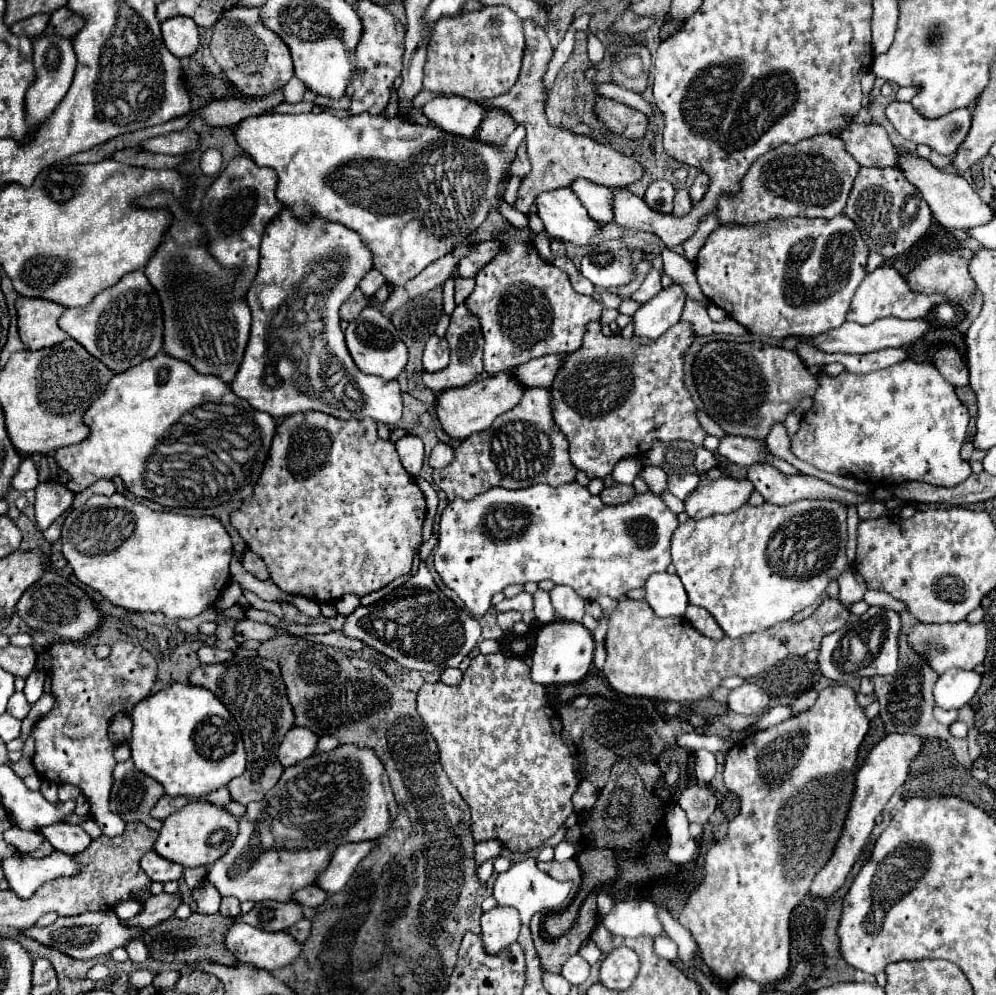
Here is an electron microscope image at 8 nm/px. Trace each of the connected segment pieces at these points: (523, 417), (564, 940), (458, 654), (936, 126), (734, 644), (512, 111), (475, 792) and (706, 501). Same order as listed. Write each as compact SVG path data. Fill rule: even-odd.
M527 389L521 401L507 413L499 415L489 429L467 437L455 449L453 463L445 469L433 471L433 481L447 493L447 499L453 501L455 497L473 499L491 487L523 489L535 483L557 487L575 481L575 475L577 469L569 461L567 439L561 429L553 425L553 417L549 415L547 389Z
M583 907L579 911L579 917L575 921L575 925L561 937L557 939L547 939L543 933L543 913L533 915L531 919L531 935L541 959L541 965L545 971L549 973L561 973L561 967L565 965L565 961L575 955L581 947L583 941L589 939L591 931L597 925L597 907Z
M421 561L419 563L419 569L417 573L407 581L403 583L401 587L393 589L387 597L383 597L381 601L369 605L369 607L363 607L359 605L345 621L345 627L343 627L345 635L349 637L355 637L355 639L361 639L363 643L371 645L373 649L377 649L379 653L395 659L399 665L407 667L407 669L415 669L415 671L443 671L447 667L459 667L459 663L469 655L469 651L479 643L479 633L481 633L481 627L479 627L479 621L467 613L465 609L457 607L433 581L427 565Z
M893 101L887 109L887 119L893 123L893 127L907 139L907 141L913 141L913 143L925 143L929 145L931 149L935 149L937 153L941 155L947 155L947 157L953 157L953 153L957 151L957 147L961 145L961 141L967 137L969 133L969 125L971 125L971 111L969 109L957 109L955 113L949 113L941 119L925 119L921 117L911 103L899 103L899 101Z
M623 599L611 613L609 631L605 639L607 661L603 673L609 685L623 695L637 695L647 699L691 703L709 697L725 677L753 677L767 667L789 657L801 657L821 645L827 633L833 633L845 625L849 611L837 601L823 601L813 615L799 623L781 621L769 629L749 633L737 639L713 641L701 635L683 617L657 617L649 609L647 601Z
M525 21L525 57L523 57L523 67L517 79L517 85L513 85L507 93L503 93L501 97L493 97L493 99L485 99L481 101L483 107L487 109L501 109L505 113L509 113L515 123L525 121L527 127L527 153L529 159L533 163L531 173L521 181L521 187L517 191L517 201L515 201L515 209L529 213L529 207L535 203L537 193L555 189L555 187L569 187L575 179L587 179L591 183L597 185L605 185L611 189L617 187L625 187L629 183L635 183L637 179L641 179L641 165L627 157L621 155L619 151L601 145L585 135L575 135L571 131L559 129L559 127L551 127L545 119L545 97L543 97L543 73L547 71L553 47L545 35L543 29L539 29L533 21Z
M493 653L493 655L477 655L477 657L473 657L471 665L463 673L463 679L461 679L459 685L449 687L449 685L441 683L441 681L437 681L437 683L425 683L419 689L417 711L423 717L423 721L427 723L431 735L437 741L439 759L441 759L441 765L443 765L445 773L449 775L451 783L457 787L457 791L461 793L461 797L465 799L465 803L471 809L471 835L473 835L475 843L497 839L497 841L501 841L501 845L505 849L525 853L525 851L541 847L561 827L561 823L573 813L571 795L574 794L579 784L579 780L576 778L573 769L574 758L567 745L563 743L563 739L561 739L561 719L557 717L557 713L549 705L547 687L541 685L541 683L535 683L531 679L531 669L529 669L529 665L521 657L511 657L511 655L505 655L505 653Z
M703 479L693 495L685 499L685 511L691 519L705 519L717 513L731 513L745 505L755 491L749 479Z

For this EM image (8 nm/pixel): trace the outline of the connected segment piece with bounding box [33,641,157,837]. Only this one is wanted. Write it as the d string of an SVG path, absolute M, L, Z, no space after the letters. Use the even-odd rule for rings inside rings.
M53 641L47 647L47 653L51 657L49 677L55 705L33 729L33 767L41 777L57 785L71 783L79 787L89 801L89 815L101 827L103 835L117 837L123 833L125 821L109 809L109 791L113 785L111 773L117 761L107 729L119 711L131 709L151 693L157 679L157 661L149 651L129 641L115 641L107 659L99 659L89 643L73 641Z

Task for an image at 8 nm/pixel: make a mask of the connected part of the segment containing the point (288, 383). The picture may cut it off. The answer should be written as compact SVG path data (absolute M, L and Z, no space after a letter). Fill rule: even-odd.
M283 207L281 213L269 221L269 225L263 233L261 265L259 265L257 277L253 281L253 287L249 287L249 291L247 291L247 303L251 307L253 323L251 323L251 337L249 337L249 345L247 345L241 369L235 377L235 381L231 383L233 393L237 397L249 401L249 405L255 411L265 411L271 417L287 417L287 415L293 415L299 411L323 411L323 413L329 413L339 419L371 417L377 423L395 425L401 419L401 409L403 409L399 383L395 379L385 381L381 377L361 373L347 351L345 337L339 327L341 303L355 291L359 281L371 269L373 269L373 255L371 255L369 247L363 243L361 235L357 235L355 231L351 231L349 227L345 227L341 223L331 223L325 219L321 221L319 217L311 217L307 223L299 221L291 213L291 209ZM329 255L343 257L343 275L337 279L337 283L333 283L329 287L329 293L325 295L325 299L319 301L319 305L321 305L319 313L307 313L305 325L293 323L293 317L285 319L281 313L289 313L287 299L297 295L297 291L301 289L301 281L317 267L317 263L321 259L325 259Z

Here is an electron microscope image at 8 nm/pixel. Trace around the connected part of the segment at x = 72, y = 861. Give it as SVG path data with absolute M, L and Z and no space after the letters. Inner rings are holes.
M53 849L53 853L43 859L17 853L3 861L3 871L11 891L21 899L29 899L43 881L51 881L61 875L77 875L81 865L77 865L75 855Z

